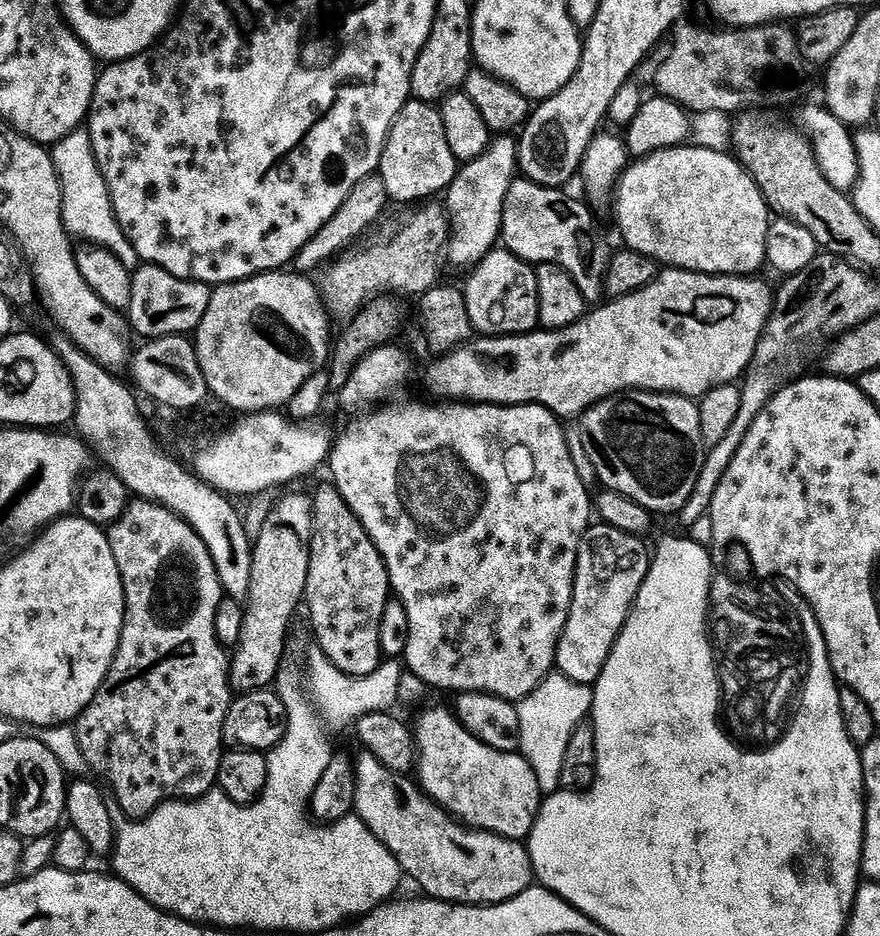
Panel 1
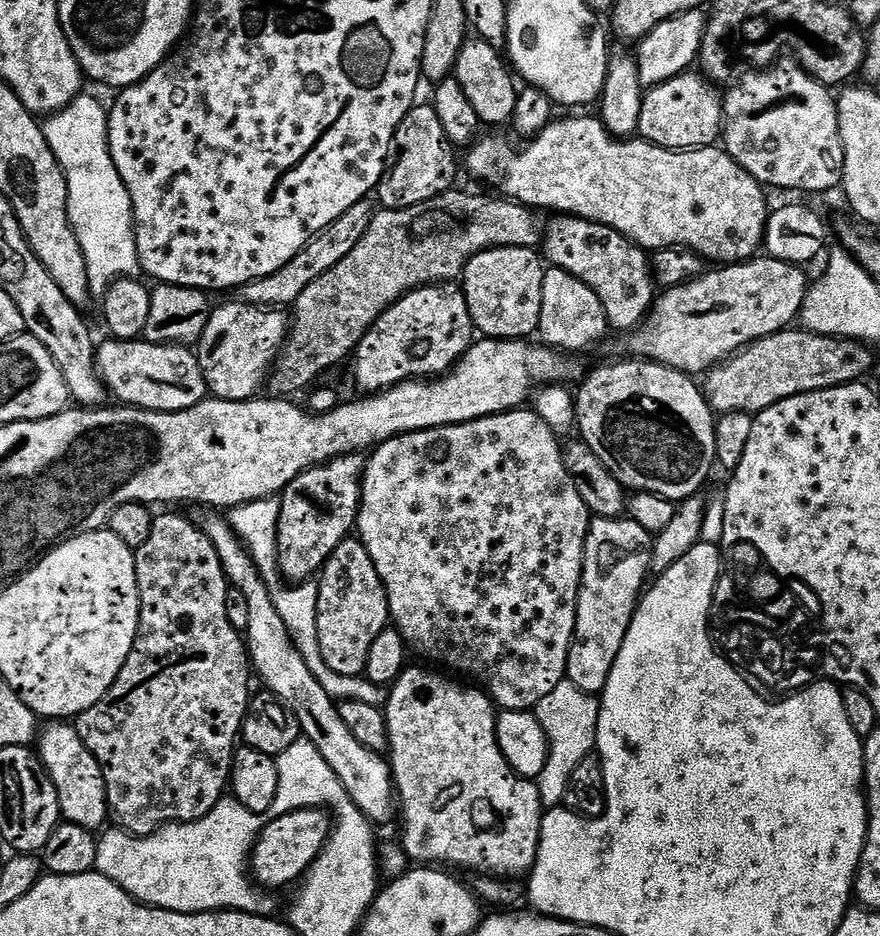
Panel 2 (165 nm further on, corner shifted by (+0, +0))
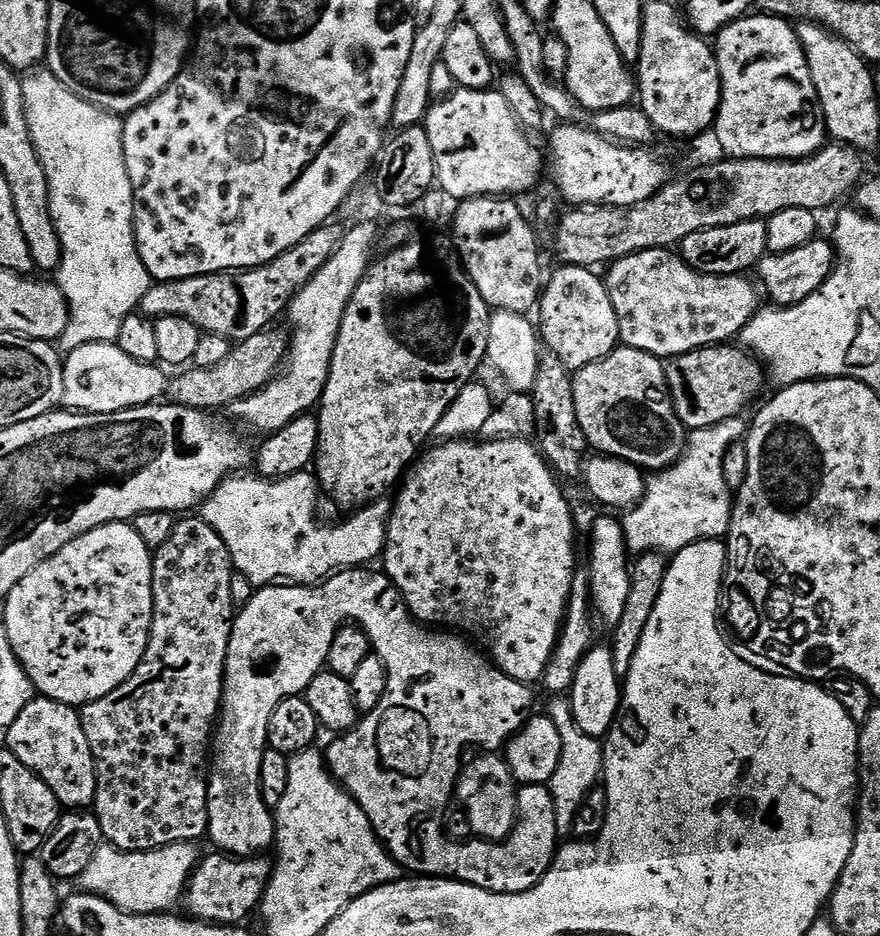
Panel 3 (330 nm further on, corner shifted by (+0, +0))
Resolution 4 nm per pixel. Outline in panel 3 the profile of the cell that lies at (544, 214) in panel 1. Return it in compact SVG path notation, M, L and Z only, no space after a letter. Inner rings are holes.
M651 248L616 260L607 269L610 302L618 314L620 344L661 358L735 341L761 307L761 293L747 275L726 276L694 270L683 255Z

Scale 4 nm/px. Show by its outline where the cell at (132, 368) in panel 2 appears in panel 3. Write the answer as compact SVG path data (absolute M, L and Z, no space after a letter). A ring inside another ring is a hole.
M94 342L78 346L63 357L65 409L90 414L114 414L123 408L141 408L144 404L163 401L170 392L170 376L155 363L136 361L116 342Z

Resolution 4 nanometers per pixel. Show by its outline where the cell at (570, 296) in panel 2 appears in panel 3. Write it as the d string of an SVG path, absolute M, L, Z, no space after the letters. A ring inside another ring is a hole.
M573 264L557 267L552 277L547 277L542 288L542 295L538 305L540 320L538 331L543 347L553 356L557 356L570 370L590 366L590 362L598 362L606 358L620 344L620 327L618 314L614 310L614 302L610 302L607 283L596 277L597 273L591 268L579 268Z

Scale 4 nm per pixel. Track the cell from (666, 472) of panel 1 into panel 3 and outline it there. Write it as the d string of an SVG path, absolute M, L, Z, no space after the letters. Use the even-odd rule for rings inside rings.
M618 346L606 358L590 362L590 366L575 369L574 410L578 410L578 422L586 434L589 445L597 453L625 460L645 470L669 469L678 463L688 447L689 429L678 418L672 405L672 393L668 391L666 364L661 357Z

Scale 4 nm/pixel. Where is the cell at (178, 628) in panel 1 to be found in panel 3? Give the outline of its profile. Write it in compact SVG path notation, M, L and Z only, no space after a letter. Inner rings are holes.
M184 518L176 523L170 538L161 546L155 549L152 557L152 593L154 594L154 610L152 611L152 632L148 636L148 648L144 652L144 657L140 665L134 670L134 674L130 674L130 678L126 682L122 682L122 686L118 686L118 690L114 690L110 694L106 694L106 698L95 700L89 704L83 705L79 709L80 721L82 722L82 730L86 734L86 742L90 742L90 750L92 757L96 763L96 802L94 811L98 822L102 826L102 834L105 841L112 844L118 850L123 852L149 852L150 850L158 850L165 848L171 844L187 844L189 842L200 842L205 839L208 831L208 777L210 775L210 741L214 736L214 729L218 724L218 717L220 715L220 705L224 698L224 667L226 666L226 654L228 653L228 643L230 642L230 634L232 633L232 622L234 619L234 605L230 598L230 582L232 581L233 567L230 554L226 550L226 542L222 542L222 538L215 530L212 529L202 518L196 520L188 520L192 518Z

